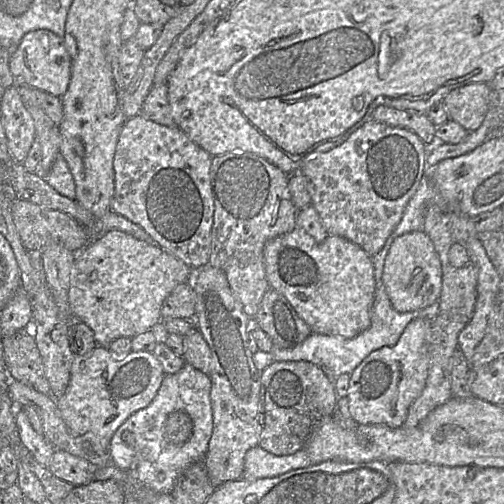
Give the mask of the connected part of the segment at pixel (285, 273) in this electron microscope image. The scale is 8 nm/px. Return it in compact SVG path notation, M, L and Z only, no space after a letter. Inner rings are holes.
M299 228L266 243L265 273L270 289L281 294L312 333L357 337L371 324L375 301L372 257L361 247L339 236L316 241Z

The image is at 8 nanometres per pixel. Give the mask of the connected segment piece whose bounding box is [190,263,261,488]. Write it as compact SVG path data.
M207 263L197 272L192 272L190 281L195 292L195 324L211 351L211 404L213 411L213 433L204 458L211 484L218 488L228 481L242 478L246 453L259 445L261 424L259 423L259 400L261 371L253 362L253 353L248 348L249 319L241 302L234 296L225 274Z

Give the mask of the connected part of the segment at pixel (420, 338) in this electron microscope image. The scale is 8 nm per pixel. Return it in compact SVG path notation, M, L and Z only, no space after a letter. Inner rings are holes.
M417 317L405 328L396 345L368 355L350 374L348 408L359 425L401 427L410 405L420 396L428 377L429 357L425 344L431 320Z

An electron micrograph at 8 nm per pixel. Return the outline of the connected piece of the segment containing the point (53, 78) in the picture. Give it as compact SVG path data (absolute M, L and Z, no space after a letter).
M45 29L27 33L22 38L16 51L10 55L9 69L16 80L16 84L25 84L44 91L52 96L61 98L68 89L71 76L71 58L64 46L64 38Z

